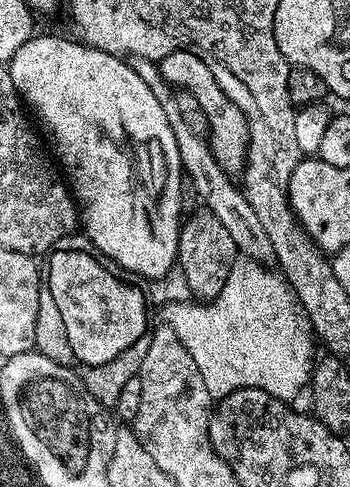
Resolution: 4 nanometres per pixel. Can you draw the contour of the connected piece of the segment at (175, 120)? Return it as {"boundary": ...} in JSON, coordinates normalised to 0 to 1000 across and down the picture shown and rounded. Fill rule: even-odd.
{"boundary":[[[500,189],[469,195],[469,203],[454,203],[451,211],[463,218],[463,228],[474,238],[474,248],[486,265],[497,271],[497,285],[509,300],[511,331],[517,349],[543,361],[563,386],[574,419],[611,437],[611,446],[631,456],[651,472],[657,487],[666,489],[677,517],[700,530],[714,530],[731,538],[774,538],[786,524],[771,491],[763,487],[749,462],[740,460],[737,446],[729,444],[726,429],[703,413],[694,390],[674,378],[663,376],[660,361],[646,357],[631,341],[623,339],[620,326],[606,318],[606,304],[597,302],[591,287],[546,271],[531,253],[511,238],[511,226],[500,220]]]}

